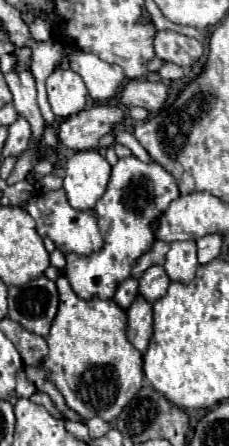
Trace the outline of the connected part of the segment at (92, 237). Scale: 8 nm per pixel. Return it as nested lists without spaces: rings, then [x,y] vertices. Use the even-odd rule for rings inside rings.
[[[58,190],[58,192],[50,192],[50,194],[40,194],[36,192],[28,204],[24,206],[24,210],[38,222],[36,224],[36,230],[40,236],[46,236],[50,234],[50,238],[54,240],[56,248],[62,250],[64,254],[68,252],[76,252],[80,256],[88,256],[96,250],[100,250],[104,246],[104,238],[98,230],[98,224],[96,224],[96,214],[94,210],[86,210],[86,212],[78,212],[74,210],[68,200],[66,200],[66,194],[64,190]],[[48,220],[50,220],[50,232],[48,232]]]

